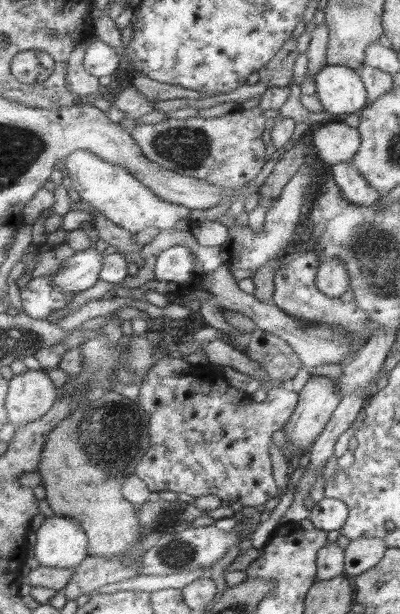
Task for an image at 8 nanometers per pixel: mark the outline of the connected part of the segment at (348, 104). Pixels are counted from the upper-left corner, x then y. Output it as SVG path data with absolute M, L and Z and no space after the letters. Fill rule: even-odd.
M329 64L317 75L316 81L325 110L341 118L364 110L368 104L366 82L353 67Z

